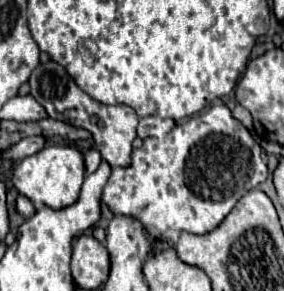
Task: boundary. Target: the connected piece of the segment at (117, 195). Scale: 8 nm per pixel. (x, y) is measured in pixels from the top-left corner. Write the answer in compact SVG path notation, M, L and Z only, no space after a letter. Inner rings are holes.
M212 105L186 123L178 123L164 141L144 139L144 145L132 151L132 161L126 169L112 167L102 201L114 215L128 215L140 221L152 235L172 227L204 235L216 229L236 201L266 177L268 167L250 131L232 117L226 105Z

